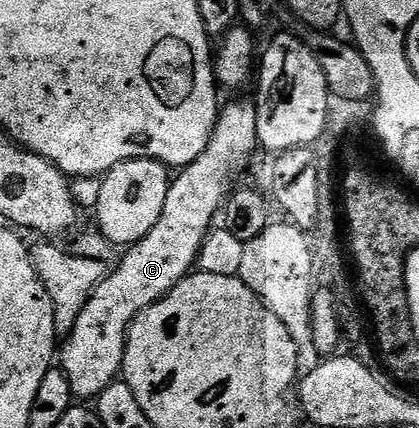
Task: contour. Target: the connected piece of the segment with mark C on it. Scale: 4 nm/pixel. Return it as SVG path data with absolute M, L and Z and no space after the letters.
M251 101L248 102L232 102L228 107L219 111L216 119L216 127L212 133L212 139L210 144L206 148L206 152L202 152L202 156L198 156L198 160L194 160L189 166L183 167L179 171L180 174L171 179L168 183L168 191L166 192L166 208L162 208L162 216L158 216L158 224L154 224L154 228L150 228L150 232L142 241L137 243L135 246L129 249L128 254L125 255L119 263L114 266L114 269L107 275L103 281L96 286L96 290L93 291L88 303L84 306L81 311L77 322L70 333L67 335L68 338L63 339L62 349L58 354L58 362L62 367L64 374L70 380L70 386L72 388L73 395L80 400L88 400L84 398L92 398L92 400L99 399L100 393L107 388L112 382L117 381L118 375L121 373L124 364L124 346L128 343L128 327L132 325L132 321L143 312L146 308L150 308L150 304L154 304L158 300L162 300L169 292L183 280L188 277L189 274L193 273L194 267L197 265L200 257L200 250L203 248L204 242L207 240L210 233L212 233L214 227L212 221L214 220L215 213L222 209L227 203L230 195L237 189L238 183L236 181L240 178L240 173L247 168L252 162L252 157L255 156L256 150L258 151L258 132L256 131L256 107Z

